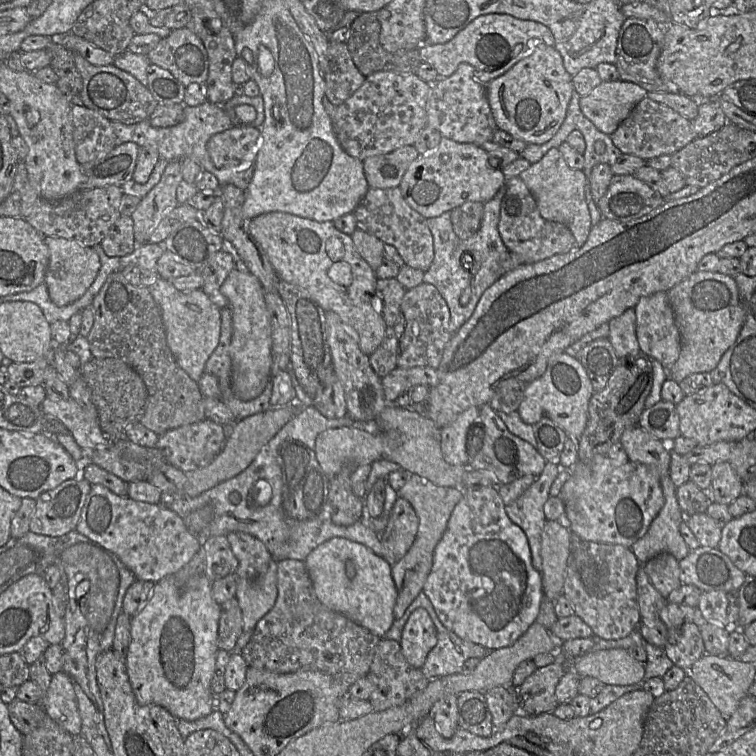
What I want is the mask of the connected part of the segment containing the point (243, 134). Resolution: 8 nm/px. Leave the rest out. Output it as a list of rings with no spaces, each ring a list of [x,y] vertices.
[[[240,125],[212,136],[207,150],[217,168],[246,170],[255,163],[261,143],[258,129]]]

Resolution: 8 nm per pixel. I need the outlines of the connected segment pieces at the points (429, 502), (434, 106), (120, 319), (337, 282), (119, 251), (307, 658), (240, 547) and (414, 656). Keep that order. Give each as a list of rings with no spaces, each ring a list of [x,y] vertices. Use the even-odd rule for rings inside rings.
[[[413,473],[398,490],[398,496],[406,499],[412,505],[419,518],[419,526],[416,538],[408,552],[391,567],[397,589],[397,600],[394,607],[396,619],[400,619],[404,615],[410,604],[423,591],[423,586],[433,565],[434,550],[447,528],[455,506],[463,496],[463,488],[439,486]]]
[[[462,63],[449,77],[432,84],[427,103],[427,125],[438,130],[443,137],[459,143],[482,146],[492,141],[498,128],[487,98],[485,84],[474,77],[474,68]]]
[[[121,270],[109,275],[92,302],[94,323],[86,336],[95,358],[118,358],[142,378],[147,390],[147,404],[139,422],[161,435],[168,430],[206,419],[203,395],[170,351],[161,311],[148,287],[132,285]]]
[[[285,212],[259,215],[247,221],[247,230],[261,245],[279,278],[299,288],[325,311],[337,313],[356,334],[362,352],[370,355],[379,347],[385,337],[387,324],[380,309],[375,310],[371,304],[378,277],[375,270],[361,257],[350,235],[338,230],[332,221],[317,222]]]
[[[121,215],[100,244],[109,257],[131,254],[136,248],[132,218]]]
[[[283,559],[277,564],[277,599],[272,609],[256,624],[247,645],[241,650],[248,666],[276,673],[314,669],[334,676],[349,687],[367,676],[381,637],[325,606],[317,597],[304,562]]]
[[[230,532],[226,538],[239,562],[236,576],[255,578],[267,570],[273,558],[258,538],[245,532]]]
[[[417,608],[411,613],[399,644],[406,661],[414,668],[421,668],[437,644],[437,630],[427,610]]]

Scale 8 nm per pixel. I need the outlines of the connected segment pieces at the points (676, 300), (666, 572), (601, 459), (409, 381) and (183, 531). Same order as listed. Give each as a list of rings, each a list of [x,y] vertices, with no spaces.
[[[695,271],[666,294],[681,340],[679,357],[667,370],[668,379],[678,383],[691,374],[710,373],[736,341],[745,322],[746,308],[734,278],[719,271]]]
[[[669,553],[658,554],[643,564],[643,568],[652,585],[666,599],[682,584],[679,560]]]
[[[597,454],[589,461],[577,460],[569,473],[558,497],[564,503],[566,526],[584,541],[620,544],[631,549],[665,503],[657,470],[645,464],[618,462]]]
[[[423,366],[413,368],[396,367],[381,378],[385,398],[393,403],[410,388],[418,385],[434,386],[438,382],[437,369]]]
[[[91,484],[75,530],[117,555],[136,579],[154,583],[174,575],[201,548],[201,538],[187,529],[184,518],[176,512],[161,503],[120,496],[101,484]]]

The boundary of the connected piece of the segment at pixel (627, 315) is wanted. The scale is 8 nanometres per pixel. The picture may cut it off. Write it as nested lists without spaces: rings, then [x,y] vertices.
[[[634,307],[625,310],[609,322],[608,339],[618,358],[640,352],[636,335],[636,314]]]

